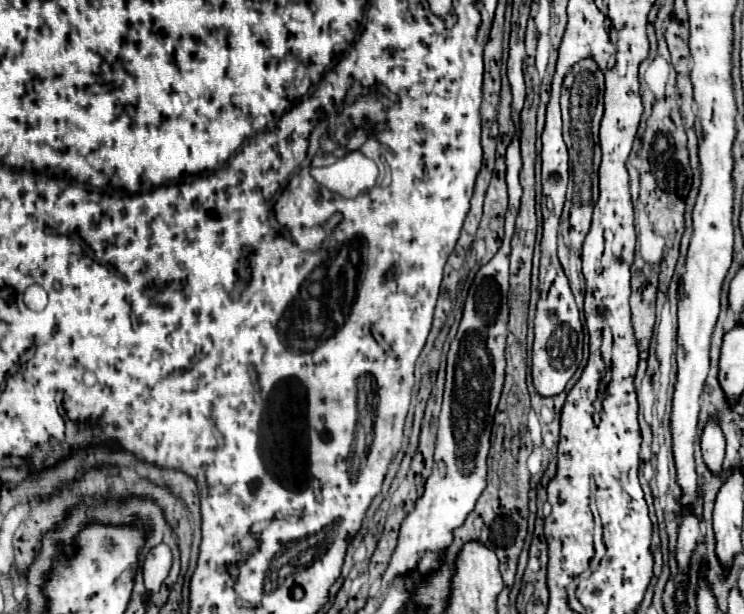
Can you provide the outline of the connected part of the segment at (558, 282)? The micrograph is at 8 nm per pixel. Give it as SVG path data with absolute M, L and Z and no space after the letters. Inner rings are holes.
M558 266L558 274L548 288L548 292L538 300L536 318L534 318L534 342L532 347L532 380L536 392L540 396L556 396L564 390L566 382L574 376L580 360L582 360L582 322L580 312L574 302L572 290L568 286L562 266Z

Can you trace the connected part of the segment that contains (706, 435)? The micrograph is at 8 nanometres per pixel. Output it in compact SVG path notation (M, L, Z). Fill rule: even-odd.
M716 422L706 424L706 428L702 432L702 438L700 438L700 446L702 446L702 458L704 458L706 468L714 476L720 476L726 440L724 440L724 434L722 434L722 430Z

